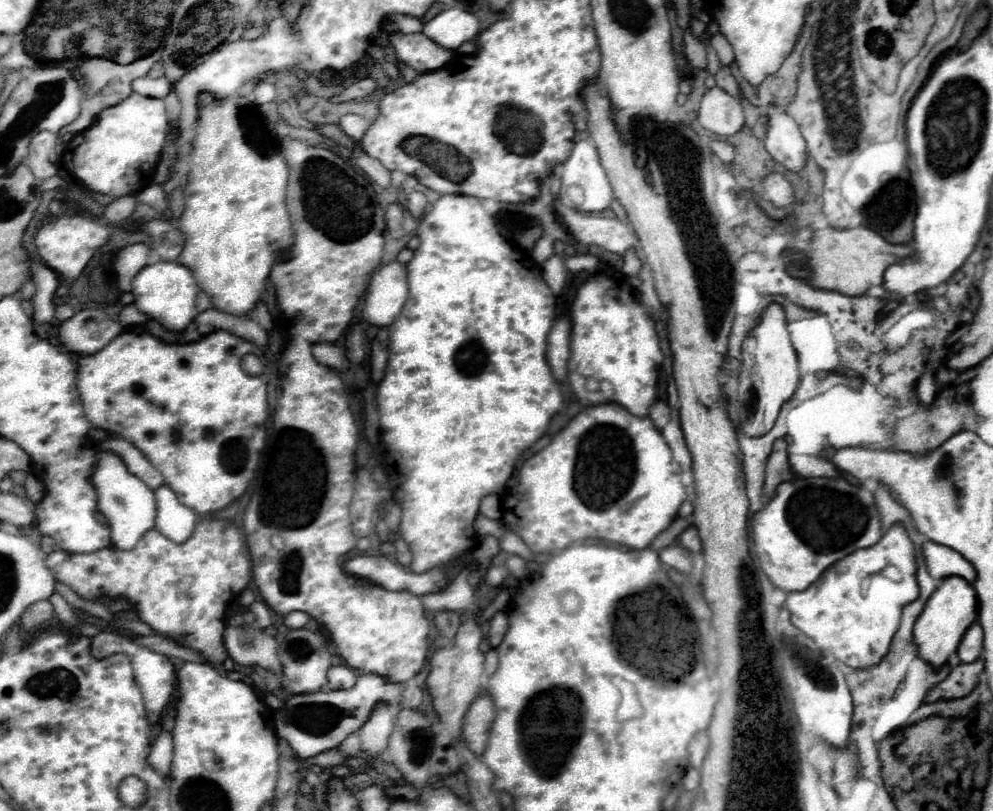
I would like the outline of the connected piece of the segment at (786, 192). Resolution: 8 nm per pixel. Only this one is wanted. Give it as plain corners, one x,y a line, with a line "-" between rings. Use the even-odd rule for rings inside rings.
771,172
769,176
763,178
763,198
769,200
777,208
791,208
795,206
795,190
791,182
787,180
785,174
781,172

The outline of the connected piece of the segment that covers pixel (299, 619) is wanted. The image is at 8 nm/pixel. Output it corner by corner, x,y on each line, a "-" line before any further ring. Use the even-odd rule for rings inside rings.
291,612
291,614
285,616
285,624
289,628
303,628
309,620
311,620
311,616
305,614
305,612

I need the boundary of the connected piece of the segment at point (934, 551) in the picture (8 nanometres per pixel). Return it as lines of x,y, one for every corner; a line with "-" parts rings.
925,542
923,556
925,556
927,570
937,580
945,580
949,576
959,576
973,584
977,578
975,568
967,560
963,560
963,556
959,556
959,552
947,548
947,546
941,546
935,542

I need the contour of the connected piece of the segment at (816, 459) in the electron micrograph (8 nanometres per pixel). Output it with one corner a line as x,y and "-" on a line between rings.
789,454
789,464
803,478
839,476
837,468
823,456
795,456
795,454

